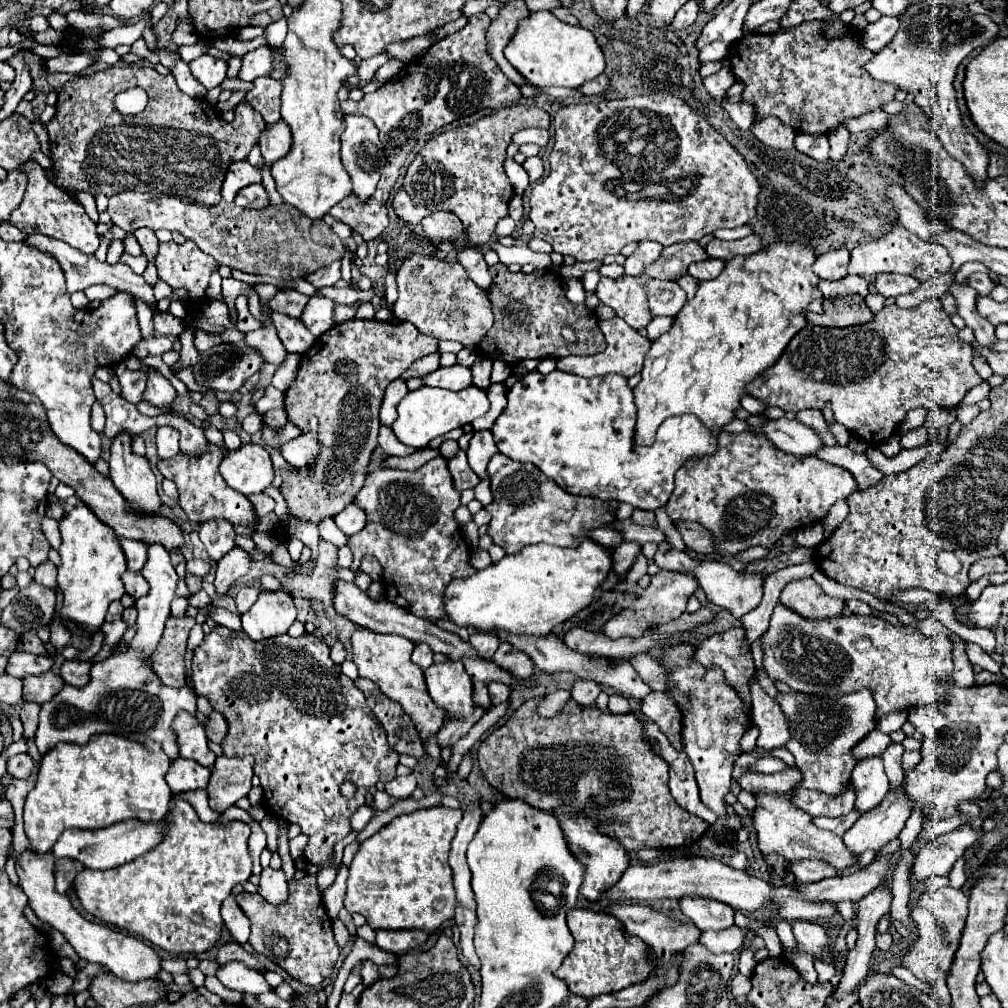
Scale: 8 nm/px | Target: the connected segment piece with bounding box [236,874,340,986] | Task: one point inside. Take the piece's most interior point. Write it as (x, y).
(297, 935)

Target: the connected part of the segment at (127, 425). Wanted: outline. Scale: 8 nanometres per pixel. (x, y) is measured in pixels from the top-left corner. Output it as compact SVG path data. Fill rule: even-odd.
M98 378L94 380L94 394L106 412L104 434L108 438L114 438L120 432L140 434L152 426L158 426L158 424L148 424L148 416L142 416L134 404L128 404L126 400L122 400L122 396L114 394L112 388L100 382Z

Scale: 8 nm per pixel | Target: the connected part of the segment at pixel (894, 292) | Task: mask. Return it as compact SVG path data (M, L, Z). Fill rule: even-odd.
M878 274L876 276L876 290L888 298L888 296L900 296L900 294L908 294L912 290L916 290L920 286L918 280L914 280L912 276L894 276L894 274Z

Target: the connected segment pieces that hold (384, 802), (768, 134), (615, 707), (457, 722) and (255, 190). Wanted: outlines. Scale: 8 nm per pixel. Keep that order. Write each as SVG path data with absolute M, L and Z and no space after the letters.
M376 792L374 794L374 806L376 806L376 810L388 810L390 806L394 806L396 802L400 802L398 798L392 798L390 794L386 794L386 792Z
M768 116L760 122L756 122L752 126L752 134L770 148L778 148L778 150L794 148L796 132L792 128L788 128L786 124L780 124L774 116Z
M612 694L612 696L610 696L608 708L610 708L612 714L628 714L628 712L632 712L628 698L626 698L626 696L620 696L620 694Z
M476 706L474 714L470 718L446 718L444 720L444 726L440 728L440 732L436 736L438 738L438 744L442 748L454 746L462 736L468 734L468 730L482 718L482 714L484 714L484 710L480 706Z
M250 184L250 186L242 188L242 192L238 192L234 202L242 208L266 208L270 204L268 194L262 184Z

